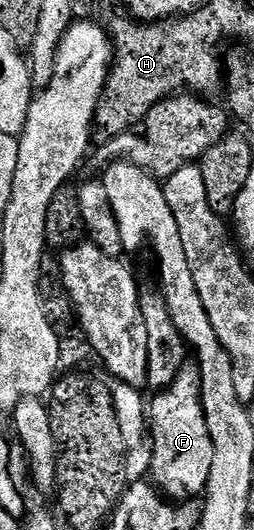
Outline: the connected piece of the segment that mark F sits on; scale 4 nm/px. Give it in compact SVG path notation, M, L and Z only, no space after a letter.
M187 362L180 370L180 374L173 380L169 388L161 389L158 396L148 404L148 432L154 436L154 453L150 456L150 472L153 483L160 489L163 497L174 502L186 502L191 498L198 498L205 493L206 483L212 474L212 438L208 434L208 422L204 418L202 405L202 375L198 373L198 365Z

